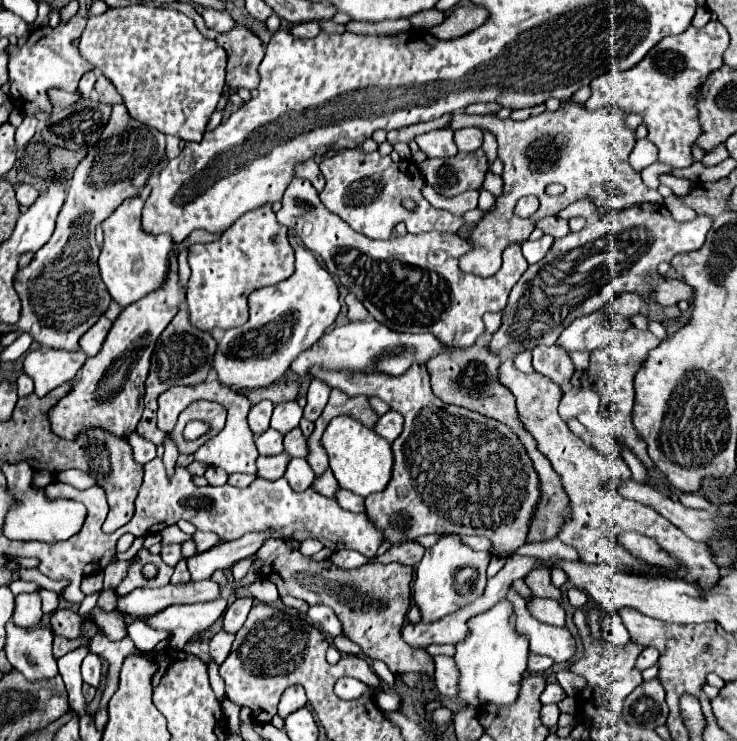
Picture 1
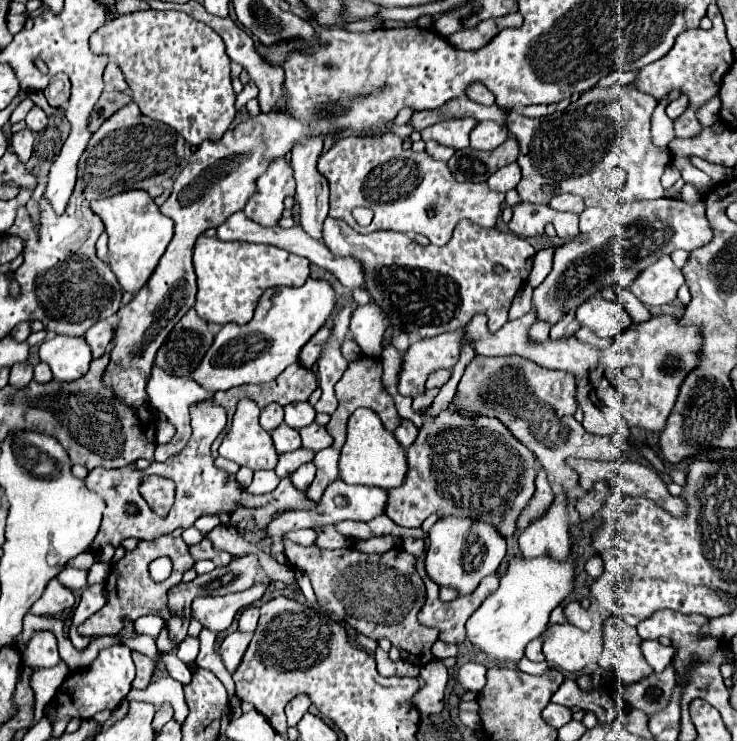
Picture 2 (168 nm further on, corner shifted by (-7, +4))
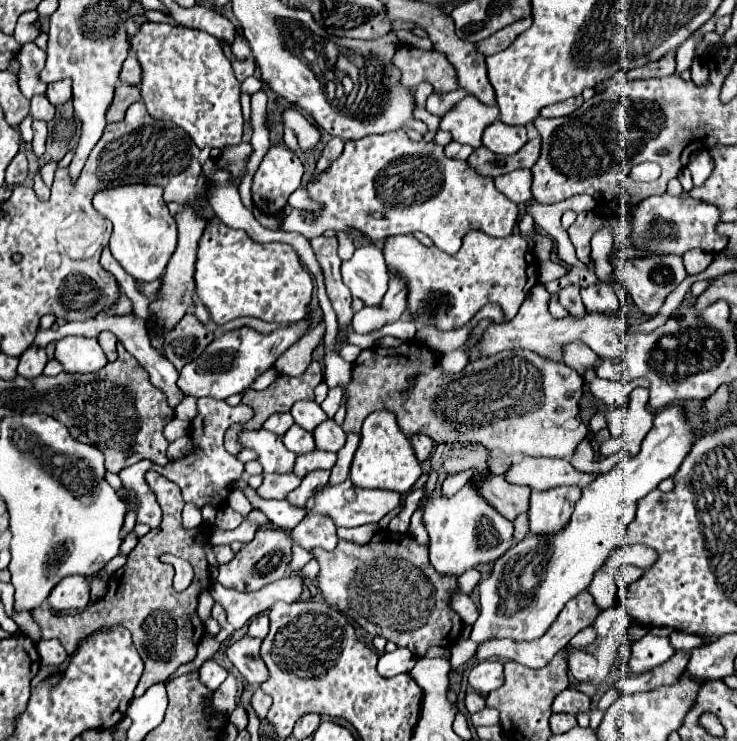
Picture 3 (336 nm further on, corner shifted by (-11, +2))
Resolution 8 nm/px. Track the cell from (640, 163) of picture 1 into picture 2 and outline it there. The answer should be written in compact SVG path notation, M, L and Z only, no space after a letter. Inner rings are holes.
M664 96L660 100L660 104L656 106L654 114L652 114L652 144L658 148L658 150L668 150L668 144L670 140L674 138L672 136L672 120L666 116L666 102L668 96Z

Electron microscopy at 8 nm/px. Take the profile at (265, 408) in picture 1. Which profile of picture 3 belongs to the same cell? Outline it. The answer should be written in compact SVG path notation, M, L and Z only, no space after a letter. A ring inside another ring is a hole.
M284 412L284 414L274 414L274 416L270 416L270 418L264 422L264 430L270 430L270 432L274 432L274 434L278 434L278 436L284 436L292 424L294 424L294 420L292 420L292 416L290 416L288 412Z

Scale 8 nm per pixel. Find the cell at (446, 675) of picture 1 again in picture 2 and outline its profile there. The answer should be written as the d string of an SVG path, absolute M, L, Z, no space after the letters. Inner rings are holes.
M468 662L456 670L456 680L464 690L478 694L486 684L486 666Z

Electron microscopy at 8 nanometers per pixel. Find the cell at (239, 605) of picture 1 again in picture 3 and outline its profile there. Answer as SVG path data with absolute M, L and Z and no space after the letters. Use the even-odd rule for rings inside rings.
M260 614L260 616L256 616L256 618L250 622L250 626L248 626L248 636L252 636L252 638L266 638L268 630L270 630L268 616L266 616L266 614Z

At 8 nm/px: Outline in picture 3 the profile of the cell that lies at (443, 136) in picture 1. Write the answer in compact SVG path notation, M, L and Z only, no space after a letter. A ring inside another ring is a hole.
M468 94L452 110L448 110L448 114L444 114L440 128L450 132L456 142L480 148L482 132L496 118L498 118L498 106L486 106L478 98Z

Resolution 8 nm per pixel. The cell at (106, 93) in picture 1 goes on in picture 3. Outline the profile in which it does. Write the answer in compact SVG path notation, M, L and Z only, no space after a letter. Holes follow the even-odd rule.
M130 50L124 66L122 66L122 72L120 72L120 80L122 82L128 82L128 84L140 84L142 80L142 66L136 58L136 52Z

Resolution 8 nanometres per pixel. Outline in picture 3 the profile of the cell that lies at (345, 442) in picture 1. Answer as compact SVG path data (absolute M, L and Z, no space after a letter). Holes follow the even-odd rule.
M388 410L372 412L362 426L360 432L360 446L354 454L352 468L350 468L350 480L358 488L380 488L380 490L394 490L400 494L406 494L416 480L422 476L420 462L414 454L414 448L410 444L410 438L398 428L396 416Z

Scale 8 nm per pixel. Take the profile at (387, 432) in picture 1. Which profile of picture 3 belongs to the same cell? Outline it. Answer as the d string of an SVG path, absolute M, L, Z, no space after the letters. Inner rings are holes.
M414 434L412 436L412 446L416 450L416 456L420 462L428 460L432 456L432 450L434 450L434 442L428 438L428 436L420 436L420 434Z

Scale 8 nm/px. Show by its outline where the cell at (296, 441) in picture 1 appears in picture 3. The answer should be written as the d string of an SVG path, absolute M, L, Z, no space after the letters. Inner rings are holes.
M334 420L322 422L312 434L314 434L314 440L316 440L316 448L318 450L338 452L344 446L344 442L346 442L344 430Z

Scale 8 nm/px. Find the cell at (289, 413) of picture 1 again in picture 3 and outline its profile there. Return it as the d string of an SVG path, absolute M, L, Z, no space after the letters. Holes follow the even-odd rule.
M296 402L294 406L292 406L292 410L290 410L290 414L292 414L292 418L294 418L294 422L300 426L300 428L304 428L304 430L308 430L308 432L312 432L318 424L322 424L324 420L328 420L328 416L324 414L324 410L316 404L316 402Z

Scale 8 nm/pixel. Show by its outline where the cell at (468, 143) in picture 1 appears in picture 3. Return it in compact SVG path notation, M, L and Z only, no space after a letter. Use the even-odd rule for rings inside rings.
M500 120L490 124L484 130L484 146L494 154L516 154L528 142L526 128L522 126L508 126Z

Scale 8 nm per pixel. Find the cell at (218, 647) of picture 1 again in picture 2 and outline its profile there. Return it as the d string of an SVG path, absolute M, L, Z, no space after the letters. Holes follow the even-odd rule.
M234 632L228 634L220 646L220 656L228 672L234 672L244 656L244 648L248 648L248 640L252 638L250 632Z

